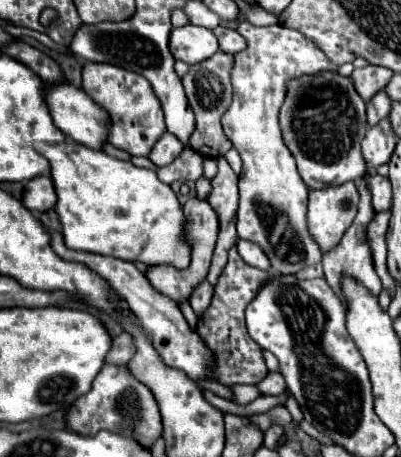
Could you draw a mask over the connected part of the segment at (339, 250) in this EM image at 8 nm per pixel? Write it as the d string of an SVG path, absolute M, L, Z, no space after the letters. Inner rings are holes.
M357 181L357 189L361 193L361 203L359 203L359 213L353 221L353 225L347 229L347 233L343 235L341 243L331 249L327 255L323 255L323 271L325 271L325 281L329 283L329 287L337 293L337 297L341 299L343 307L347 307L347 301L345 301L345 295L343 295L343 289L341 289L341 281L345 277L351 277L355 281L359 281L363 287L367 287L367 291L371 291L371 295L379 297L381 293L381 281L379 277L375 275L375 267L371 265L371 249L367 247L367 239L365 239L365 231L367 231L367 221L373 219L373 207L371 207L371 195L367 191L367 187L363 187L365 183L363 181Z

